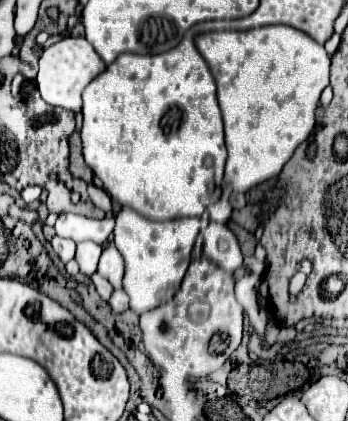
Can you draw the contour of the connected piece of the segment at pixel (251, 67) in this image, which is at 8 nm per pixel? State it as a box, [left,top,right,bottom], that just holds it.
[195,25,329,191]

